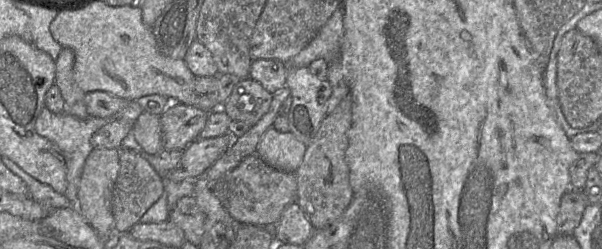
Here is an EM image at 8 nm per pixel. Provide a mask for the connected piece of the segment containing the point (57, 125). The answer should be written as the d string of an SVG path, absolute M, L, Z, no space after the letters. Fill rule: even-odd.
M44 107L36 119L36 132L40 136L55 143L63 153L67 166L66 177L68 182L64 196L71 201L74 209L79 209L78 190L81 174L87 157L94 149L91 143L91 137L97 130L108 124L110 121L111 120L109 118L93 116L89 116L86 119L80 119L68 112L55 114L51 112L47 107Z

